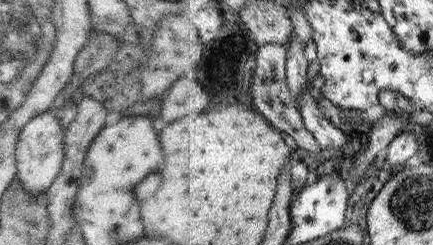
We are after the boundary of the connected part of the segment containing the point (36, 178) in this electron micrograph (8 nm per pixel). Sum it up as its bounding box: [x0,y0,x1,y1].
[16,110,64,198]

